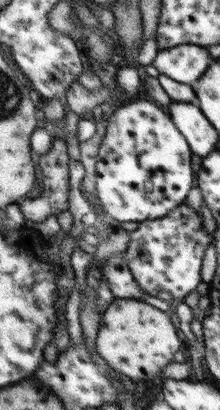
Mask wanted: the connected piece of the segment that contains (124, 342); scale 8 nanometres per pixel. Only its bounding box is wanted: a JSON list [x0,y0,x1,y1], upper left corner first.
[96,299,182,382]

